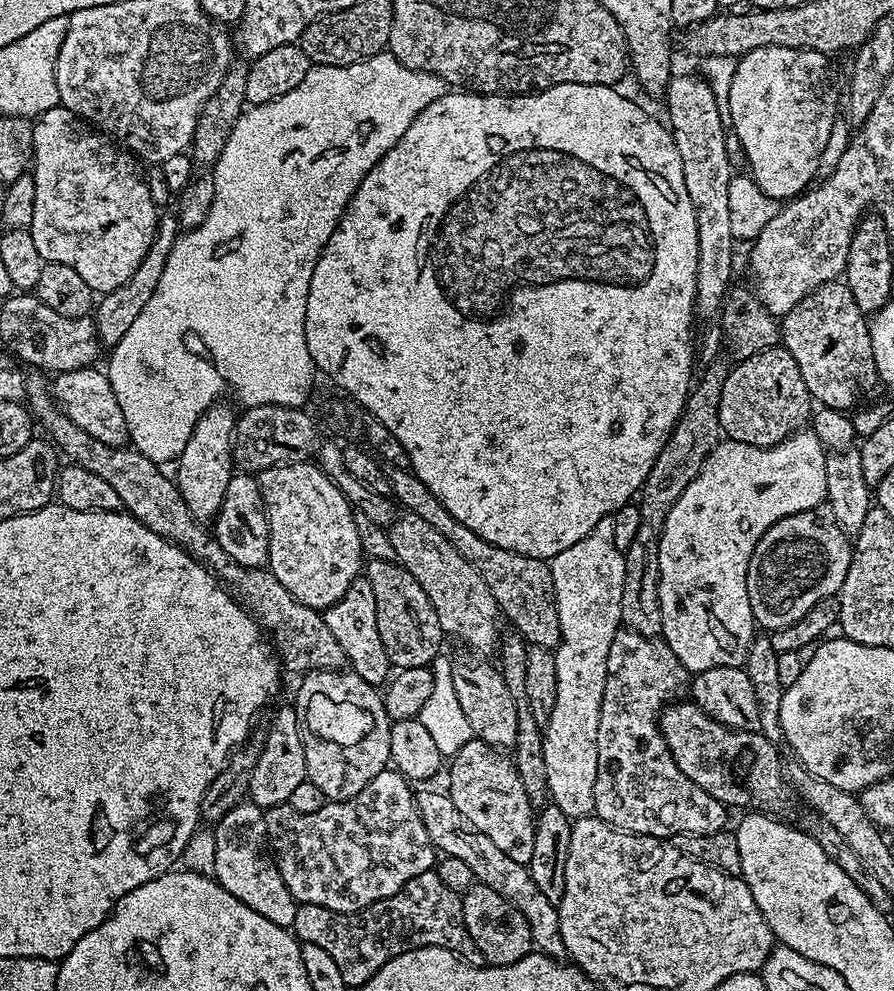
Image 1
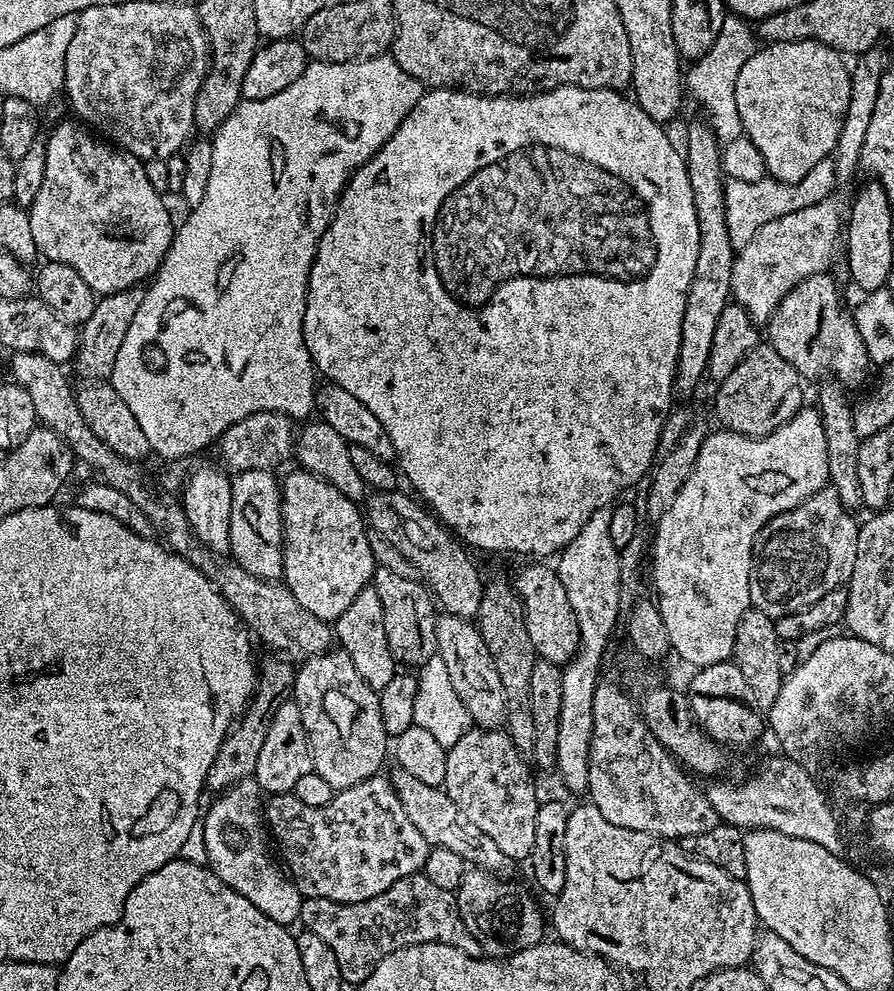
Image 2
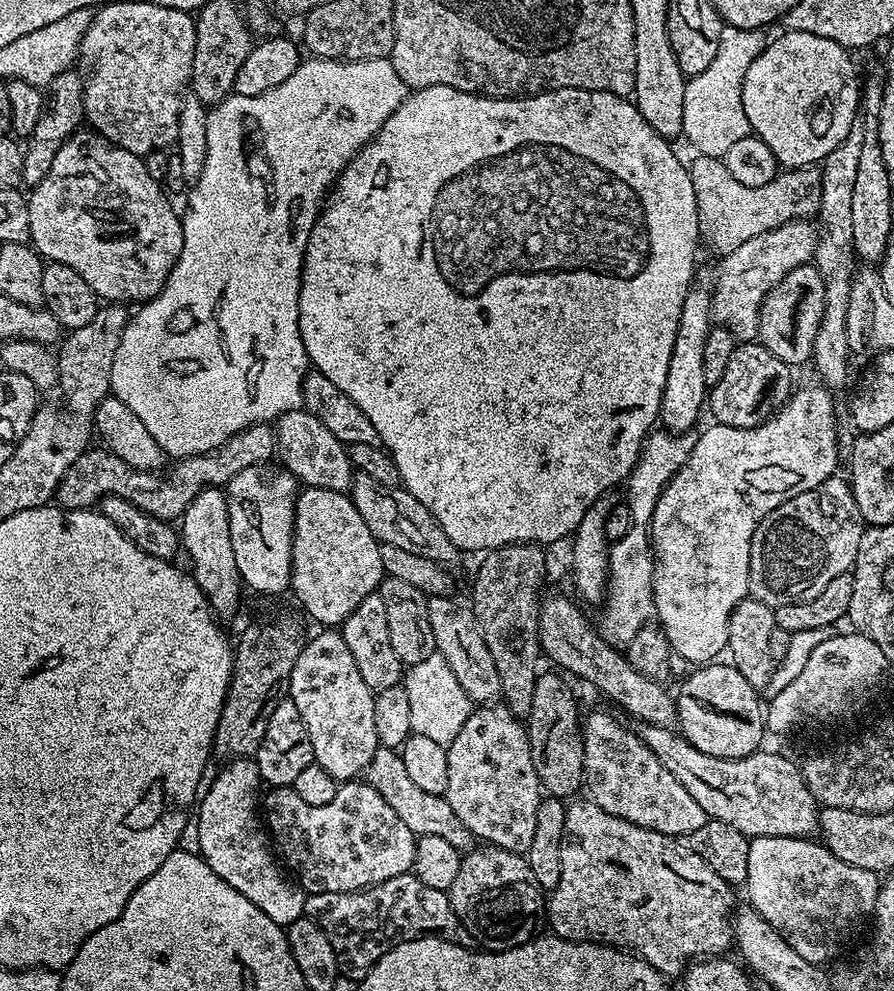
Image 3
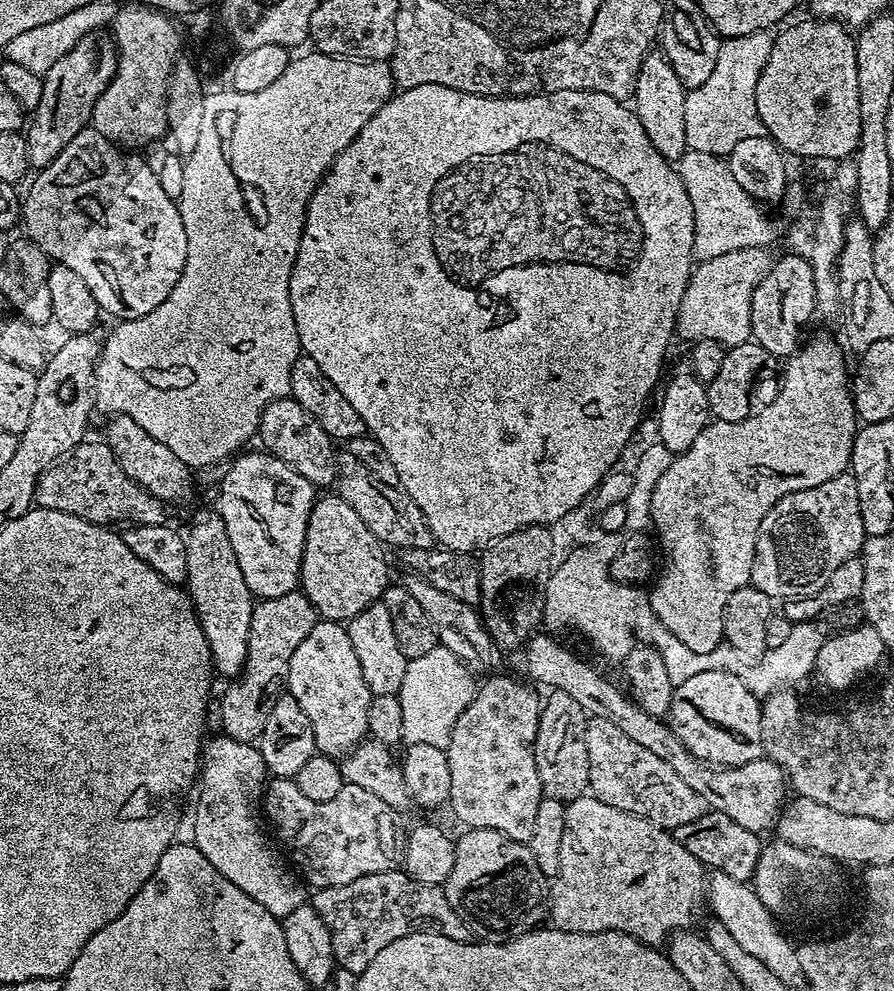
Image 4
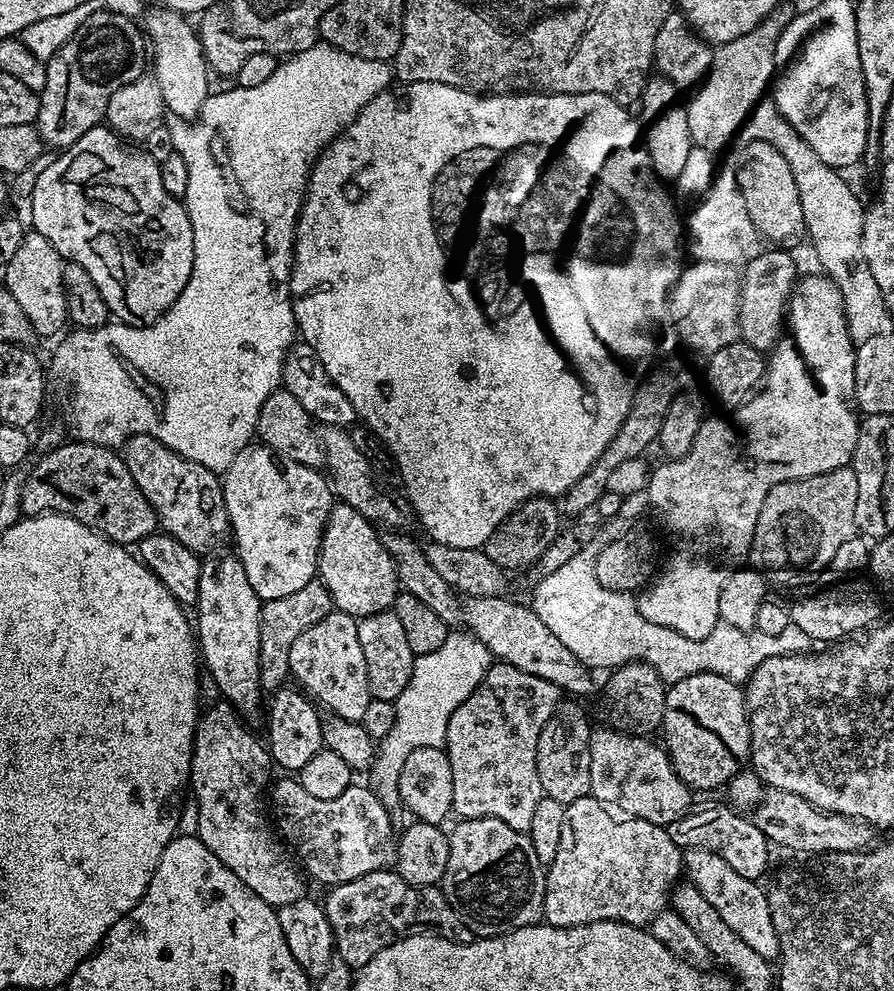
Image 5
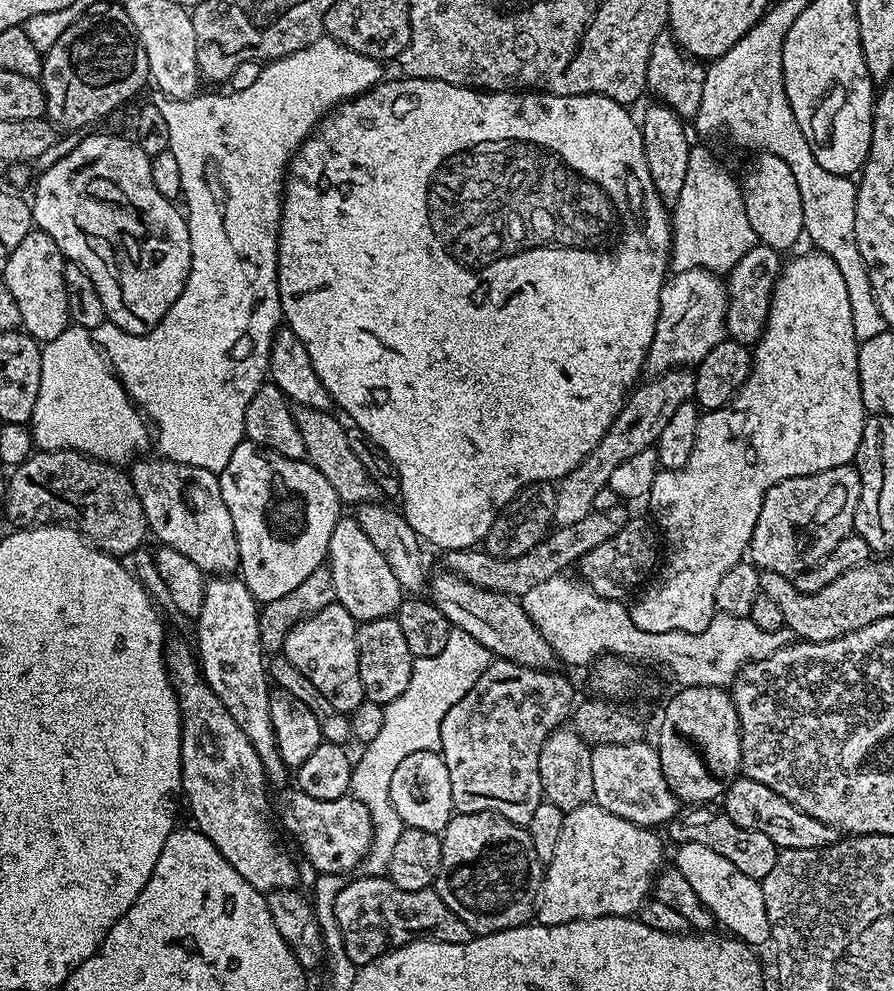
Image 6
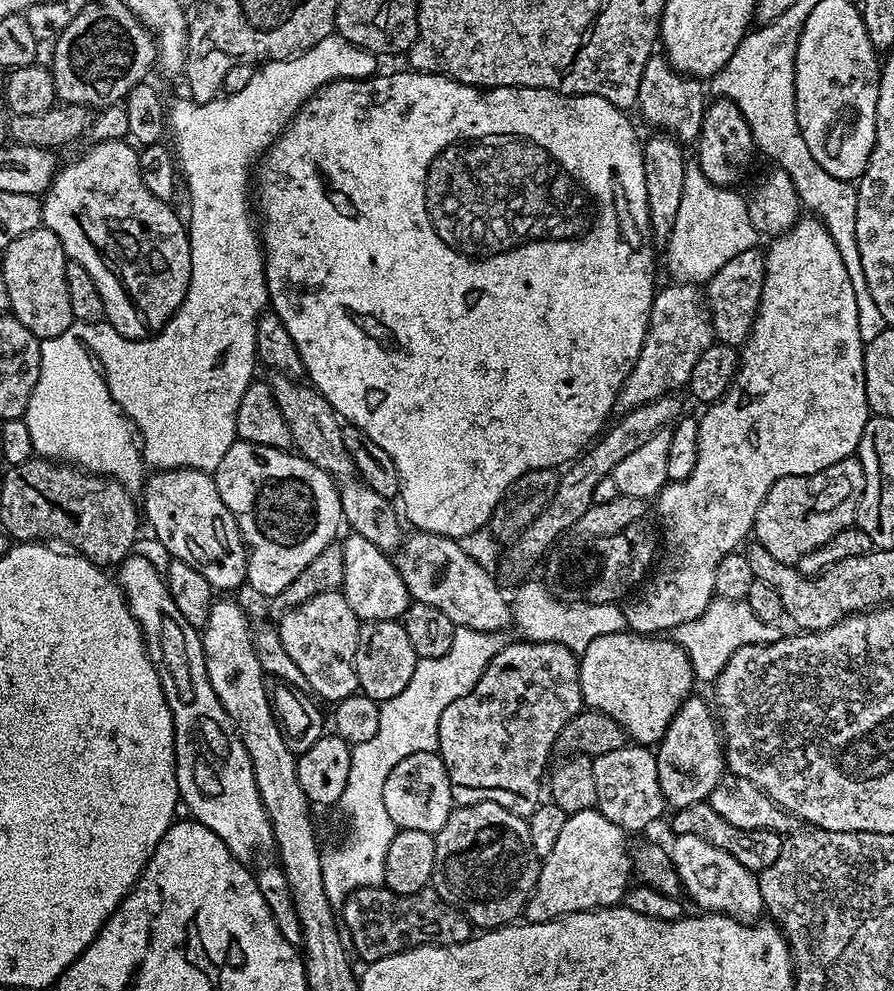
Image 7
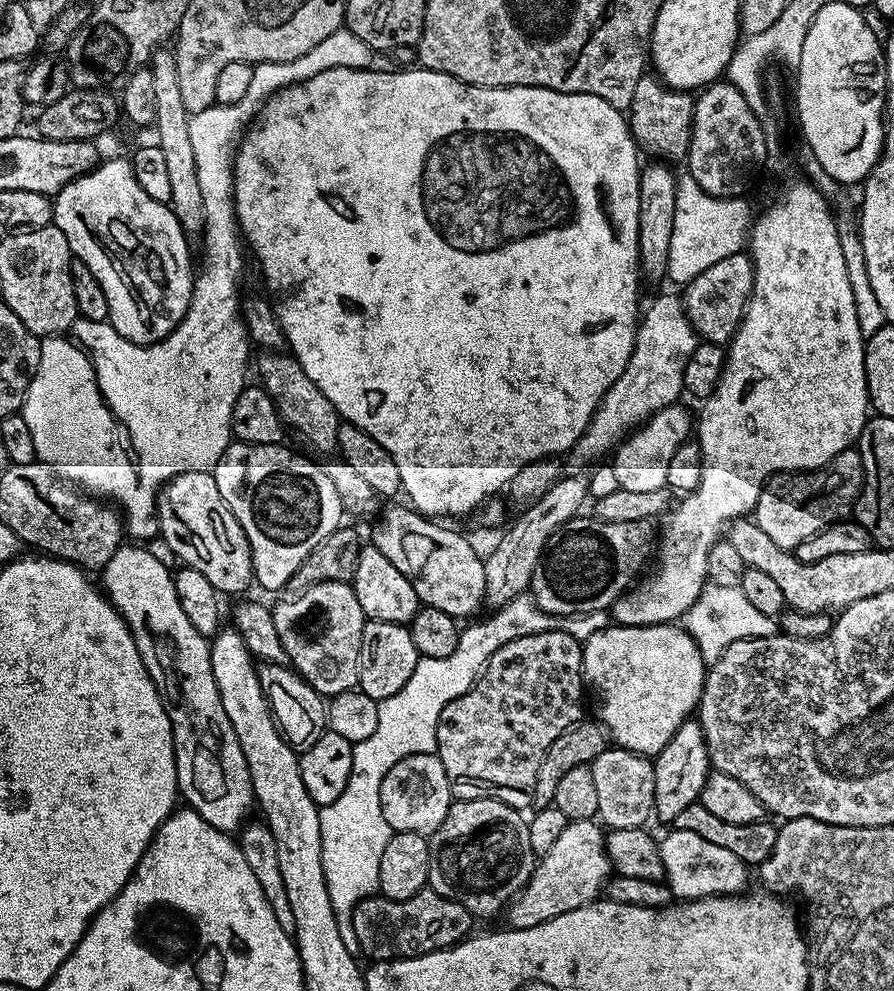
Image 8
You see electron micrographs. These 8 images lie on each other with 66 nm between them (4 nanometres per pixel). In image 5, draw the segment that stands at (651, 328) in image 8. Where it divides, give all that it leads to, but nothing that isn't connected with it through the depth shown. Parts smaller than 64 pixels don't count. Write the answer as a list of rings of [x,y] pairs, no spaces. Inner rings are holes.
[[[695,261],[681,271],[672,293],[668,295],[668,311],[662,321],[662,348],[672,352],[675,348],[689,348],[692,352],[711,354],[730,346],[730,342],[741,339],[738,310],[740,309],[740,285],[742,276],[731,264],[712,261]]]

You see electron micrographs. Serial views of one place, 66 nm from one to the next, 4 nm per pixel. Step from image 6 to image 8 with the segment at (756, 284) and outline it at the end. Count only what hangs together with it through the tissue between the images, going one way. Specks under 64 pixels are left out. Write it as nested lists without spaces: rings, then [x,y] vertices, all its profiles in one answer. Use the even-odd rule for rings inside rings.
[[[744,250],[707,267],[692,281],[683,285],[684,309],[697,337],[709,344],[727,345],[738,330],[744,313],[748,311],[748,301],[752,299],[753,286],[752,257]]]

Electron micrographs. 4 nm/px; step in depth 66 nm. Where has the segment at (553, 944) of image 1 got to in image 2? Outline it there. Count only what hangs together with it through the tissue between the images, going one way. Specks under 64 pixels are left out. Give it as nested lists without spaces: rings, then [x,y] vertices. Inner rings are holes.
[[[399,766],[393,767],[390,779],[392,789],[398,794],[407,817],[410,822],[414,822],[414,826],[418,826],[418,831],[422,833],[422,838],[426,838],[429,846],[454,850],[454,854],[458,854],[458,858],[462,858],[465,865],[492,872],[495,876],[508,878],[513,875],[511,872],[514,862],[509,856],[502,854],[498,845],[485,832],[478,830],[478,826],[474,826],[474,822],[470,822],[470,818],[466,818],[462,810],[458,810],[458,806],[449,798],[443,787],[426,786],[426,782],[412,777],[407,770],[402,770]]]

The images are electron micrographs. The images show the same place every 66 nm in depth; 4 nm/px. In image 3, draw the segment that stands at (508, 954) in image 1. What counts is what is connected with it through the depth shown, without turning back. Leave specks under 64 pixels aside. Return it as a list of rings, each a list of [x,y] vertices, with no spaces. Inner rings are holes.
[[[476,846],[463,853],[454,886],[447,890],[448,901],[454,914],[458,914],[462,926],[470,930],[481,949],[501,952],[517,948],[537,935],[536,923],[542,920],[542,913],[546,908],[545,893],[538,886],[538,878],[534,878],[534,870],[530,870],[527,859],[521,853],[507,852],[505,848],[495,846],[480,847],[484,848]]]

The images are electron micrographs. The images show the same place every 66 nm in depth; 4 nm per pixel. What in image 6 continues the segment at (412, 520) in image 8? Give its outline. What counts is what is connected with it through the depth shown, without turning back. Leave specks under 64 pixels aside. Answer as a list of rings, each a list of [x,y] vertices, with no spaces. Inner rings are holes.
[[[440,570],[436,577],[430,580],[430,599],[432,605],[450,621],[453,628],[460,628],[474,642],[482,642],[482,646],[493,657],[510,660],[527,668],[543,668],[545,670],[557,663],[556,651],[542,638],[542,634],[532,622],[532,617],[524,611],[524,605],[519,599],[503,596],[500,592],[491,592],[485,588],[466,582],[461,576],[455,576],[447,570]]]

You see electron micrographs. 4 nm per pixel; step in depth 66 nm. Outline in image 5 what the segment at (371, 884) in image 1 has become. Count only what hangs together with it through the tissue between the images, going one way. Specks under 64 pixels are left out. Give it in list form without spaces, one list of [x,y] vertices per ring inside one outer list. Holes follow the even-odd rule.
[[[284,779],[288,780],[271,785],[270,816],[275,831],[289,849],[296,851],[295,859],[309,877],[312,875],[320,884],[335,886],[395,865],[397,837],[394,832],[392,836],[391,813],[382,806],[371,787],[353,786],[342,790],[338,798],[319,800],[302,790],[299,779]]]

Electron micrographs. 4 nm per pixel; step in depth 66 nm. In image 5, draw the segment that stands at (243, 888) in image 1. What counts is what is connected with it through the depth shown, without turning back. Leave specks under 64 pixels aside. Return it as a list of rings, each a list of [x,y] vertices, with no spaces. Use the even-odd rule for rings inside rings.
[[[219,703],[209,708],[207,705],[201,711],[192,739],[190,789],[196,799],[194,804],[198,814],[196,835],[222,866],[234,870],[234,874],[238,874],[238,878],[242,878],[244,885],[254,890],[262,902],[279,910],[290,902],[305,899],[305,877],[291,859],[288,861],[284,857],[285,849],[270,823],[269,813],[265,811],[266,789],[270,784],[268,749],[240,725],[241,717],[231,704]]]

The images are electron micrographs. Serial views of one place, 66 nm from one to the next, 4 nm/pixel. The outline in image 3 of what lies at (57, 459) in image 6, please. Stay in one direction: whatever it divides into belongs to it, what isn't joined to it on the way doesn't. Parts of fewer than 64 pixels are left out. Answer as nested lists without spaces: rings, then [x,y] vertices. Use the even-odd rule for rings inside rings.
[[[268,422],[255,424],[244,432],[234,434],[228,439],[227,444],[206,453],[205,456],[186,456],[177,459],[173,463],[176,465],[172,469],[169,467],[163,474],[134,472],[130,466],[126,466],[126,462],[122,462],[122,458],[103,447],[96,447],[80,455],[78,462],[74,462],[72,469],[56,487],[55,499],[59,507],[88,510],[99,505],[105,496],[121,496],[134,502],[138,510],[144,510],[154,518],[169,522],[179,521],[190,502],[194,502],[194,498],[203,488],[224,488],[232,481],[234,474],[242,474],[246,466],[267,464],[277,455],[276,433],[273,425]]]

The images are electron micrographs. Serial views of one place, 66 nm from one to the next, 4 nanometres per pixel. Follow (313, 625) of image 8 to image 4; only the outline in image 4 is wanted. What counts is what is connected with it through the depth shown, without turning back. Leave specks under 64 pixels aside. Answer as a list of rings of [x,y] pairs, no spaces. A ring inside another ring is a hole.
[[[317,619],[314,630],[306,634],[298,650],[294,650],[294,658],[290,658],[286,692],[306,710],[319,755],[343,758],[369,735],[367,714],[373,694],[362,678],[358,654],[354,654],[350,634],[341,621]]]

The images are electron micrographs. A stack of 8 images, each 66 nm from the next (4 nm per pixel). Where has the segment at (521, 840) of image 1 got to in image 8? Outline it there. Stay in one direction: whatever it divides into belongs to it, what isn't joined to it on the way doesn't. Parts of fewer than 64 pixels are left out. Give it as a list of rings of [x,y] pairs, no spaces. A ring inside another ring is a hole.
[[[563,630],[519,636],[516,640],[505,640],[504,644],[489,658],[488,665],[484,667],[484,671],[480,673],[472,688],[466,690],[466,694],[454,698],[454,702],[444,707],[438,718],[438,734],[434,752],[439,756],[446,770],[446,778],[452,787],[453,797],[457,800],[497,800],[517,810],[525,810],[524,808],[528,807],[531,809],[534,804],[534,782],[538,774],[538,766],[542,766],[542,758],[546,750],[550,750],[550,742],[554,742],[554,738],[558,738],[558,734],[562,734],[570,726],[585,719],[584,692],[586,693],[586,681],[584,679],[584,649],[581,641],[566,634]]]

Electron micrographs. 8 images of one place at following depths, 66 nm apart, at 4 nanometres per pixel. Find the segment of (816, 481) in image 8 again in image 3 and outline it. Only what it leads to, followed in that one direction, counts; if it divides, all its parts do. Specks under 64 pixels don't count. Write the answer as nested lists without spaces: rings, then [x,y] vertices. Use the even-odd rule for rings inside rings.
[[[840,474],[826,478],[814,490],[806,490],[778,506],[754,530],[750,546],[750,574],[748,575],[748,596],[775,609],[783,604],[801,604],[810,598],[818,598],[825,586],[834,578],[851,573],[858,558],[858,542],[862,542],[865,530],[864,519],[854,502],[852,485]]]

